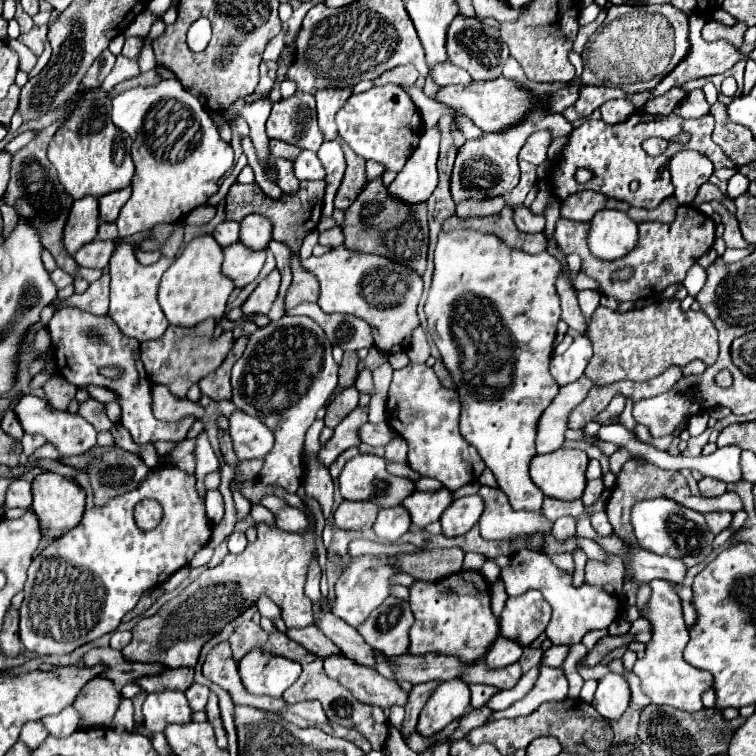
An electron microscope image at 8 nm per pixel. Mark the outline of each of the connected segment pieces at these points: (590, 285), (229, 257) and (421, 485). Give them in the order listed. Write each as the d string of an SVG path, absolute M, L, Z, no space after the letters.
M580 271L576 276L570 273L572 284L575 290L581 291L585 289L600 290L599 284L592 278L589 278L583 271Z
M236 242L236 244L224 248L222 272L226 276L232 276L232 280L236 282L238 288L244 288L260 274L264 260L266 260L264 250L250 250L242 242Z
M420 478L420 480L416 480L414 482L414 488L418 491L436 491L440 490L440 488L443 488L442 484L440 482L436 482L436 480L432 478Z

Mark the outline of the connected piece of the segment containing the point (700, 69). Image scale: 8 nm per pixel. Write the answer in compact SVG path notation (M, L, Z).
M692 14L690 16L690 42L692 42L692 50L690 50L690 56L686 56L686 60L682 60L682 64L670 72L670 76L666 76L666 80L662 80L662 84L658 84L658 88L654 92L642 92L638 96L628 96L632 100L632 104L636 106L636 110L642 108L642 104L646 104L646 100L650 96L660 96L664 92L668 92L670 88L674 86L682 86L686 80L694 80L694 78L702 78L702 76L714 76L714 74L722 74L726 72L728 68L732 68L740 58L742 58L742 52L738 48L734 48L730 42L726 40L716 40L716 42L706 42L702 40L701 30L706 23L706 18L700 16L700 14Z

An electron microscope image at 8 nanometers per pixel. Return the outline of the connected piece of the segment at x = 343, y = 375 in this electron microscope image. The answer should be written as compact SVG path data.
M344 352L342 362L340 362L340 370L338 370L338 386L352 386L354 384L356 364L358 364L356 352Z

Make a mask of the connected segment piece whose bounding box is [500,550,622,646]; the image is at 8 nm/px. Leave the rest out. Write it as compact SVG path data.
M518 550L516 554L512 554L510 564L500 570L500 576L508 596L520 596L530 588L536 588L542 592L542 596L554 610L546 630L546 636L552 640L552 644L568 644L568 646L576 644L582 640L586 632L608 628L610 622L614 622L622 612L622 604L618 596L610 596L602 588L588 586L588 584L574 588L572 576L566 572L560 572L558 566L552 564L552 560L540 552Z

